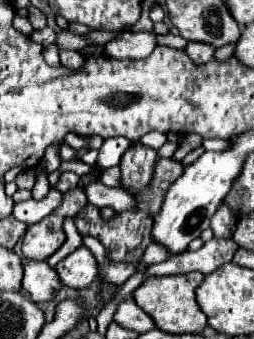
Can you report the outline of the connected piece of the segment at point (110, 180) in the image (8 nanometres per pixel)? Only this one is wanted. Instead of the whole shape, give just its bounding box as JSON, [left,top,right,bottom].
[100,166,120,186]

